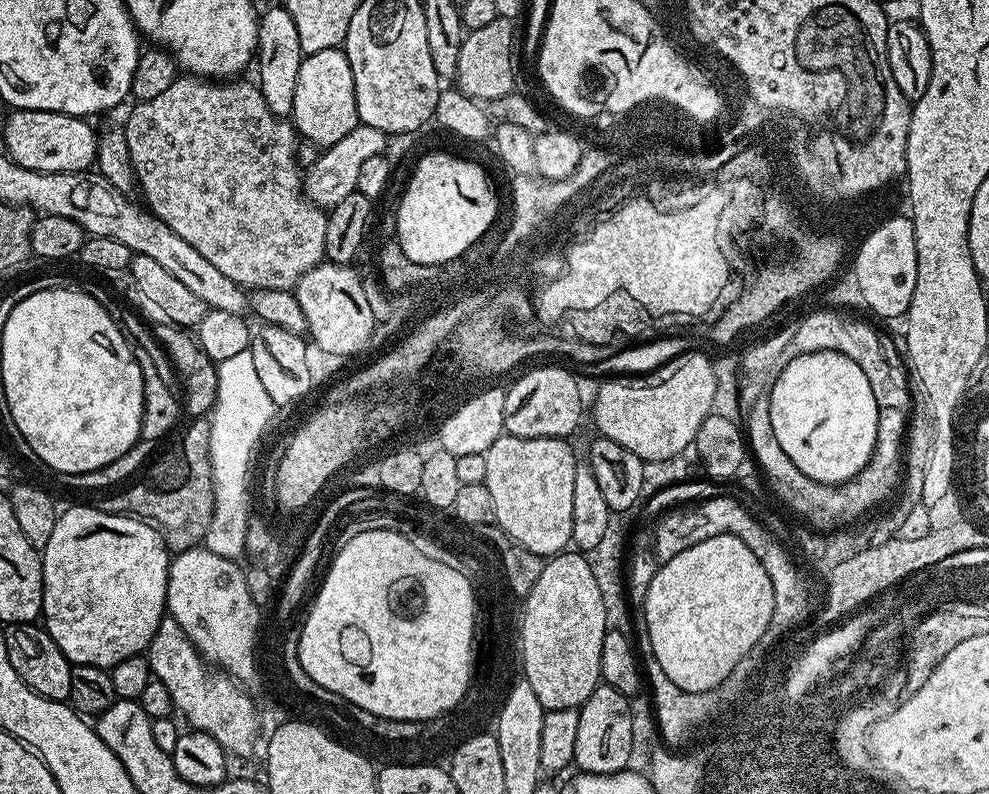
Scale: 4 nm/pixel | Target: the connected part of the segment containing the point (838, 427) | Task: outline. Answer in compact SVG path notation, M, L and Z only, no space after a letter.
M837 352L802 354L791 357L787 363L784 369L779 369L780 377L771 381L766 396L778 446L786 450L786 458L814 483L841 485L854 479L868 465L878 434L878 408L882 404L874 396L870 378L862 374L858 362Z

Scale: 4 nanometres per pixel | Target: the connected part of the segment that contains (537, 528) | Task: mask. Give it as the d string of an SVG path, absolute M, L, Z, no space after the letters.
M502 435L488 447L485 484L494 501L496 524L514 542L551 558L572 544L574 474L578 457L564 438L518 438Z

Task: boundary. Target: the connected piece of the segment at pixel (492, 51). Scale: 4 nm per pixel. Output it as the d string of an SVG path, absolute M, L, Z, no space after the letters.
M499 15L494 22L482 26L482 30L465 35L454 77L455 87L465 96L477 102L487 102L510 94L517 87L516 68L512 65L512 43L516 40L516 32L512 24L509 17Z

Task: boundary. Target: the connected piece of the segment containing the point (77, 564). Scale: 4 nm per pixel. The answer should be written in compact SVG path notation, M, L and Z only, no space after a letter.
M97 506L91 508L68 508L56 517L54 534L50 534L50 542L42 550L42 563L44 565L44 610L42 613L43 627L47 628L50 638L66 654L66 658L73 664L98 666L99 668L113 669L118 662L126 662L126 658L134 658L147 653L152 645L154 634L160 623L166 619L166 605L168 603L168 566L170 563L169 545L166 543L161 529L153 526L149 521L137 519L132 515L116 515L104 513Z

